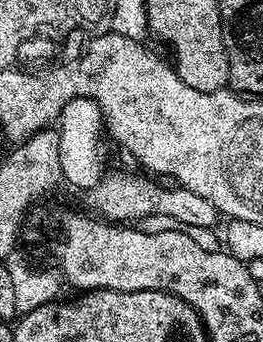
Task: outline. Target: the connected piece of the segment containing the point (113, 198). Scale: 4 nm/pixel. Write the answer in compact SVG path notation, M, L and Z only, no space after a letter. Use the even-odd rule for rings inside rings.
M122 173L105 174L98 180L98 184L85 194L86 201L92 205L103 218L109 222L126 223L140 221L148 215L172 216L180 225L215 228L220 214L212 202L204 197L186 190L184 187L176 187L172 191L156 185L151 178L138 179L134 175ZM149 179L149 180L148 180Z

